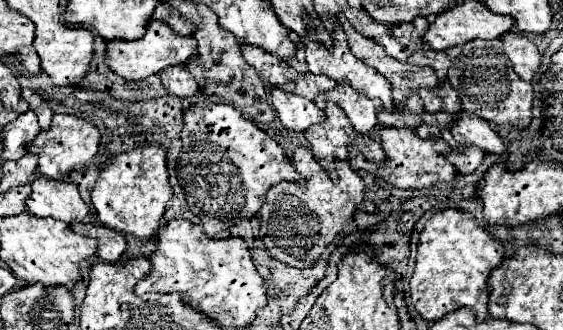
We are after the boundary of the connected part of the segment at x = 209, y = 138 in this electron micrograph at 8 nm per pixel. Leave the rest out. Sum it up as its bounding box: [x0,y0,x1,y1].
[177,103,299,237]

